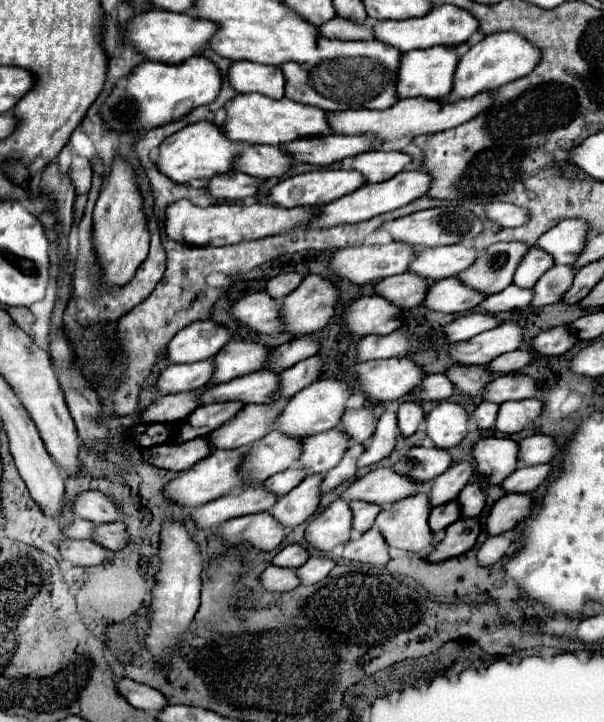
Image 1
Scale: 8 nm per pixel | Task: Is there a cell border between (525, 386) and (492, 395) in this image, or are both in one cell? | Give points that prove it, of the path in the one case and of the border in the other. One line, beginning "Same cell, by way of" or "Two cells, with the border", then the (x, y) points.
Same cell, by way of (521, 382)

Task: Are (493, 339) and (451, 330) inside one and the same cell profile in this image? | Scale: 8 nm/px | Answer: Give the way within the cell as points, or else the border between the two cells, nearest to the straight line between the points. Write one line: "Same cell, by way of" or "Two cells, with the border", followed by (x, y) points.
Two cells, with the border (448, 344), (469, 340), (482, 332), (497, 328), (501, 323)

